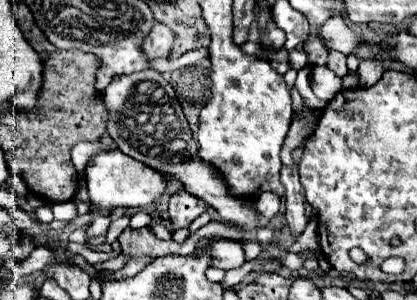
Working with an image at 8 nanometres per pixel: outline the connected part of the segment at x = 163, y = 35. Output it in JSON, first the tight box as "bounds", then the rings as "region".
{"bounds":[143,22,175,58],"region":[[[155,22],[151,34],[143,42],[143,50],[151,58],[169,58],[173,44],[175,44],[175,34],[165,24]]]}

